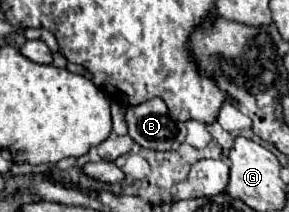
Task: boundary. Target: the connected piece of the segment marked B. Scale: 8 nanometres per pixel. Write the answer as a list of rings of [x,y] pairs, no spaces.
[[[160,97],[148,99],[126,109],[128,135],[140,145],[156,151],[168,151],[186,139],[186,127],[176,121]]]

